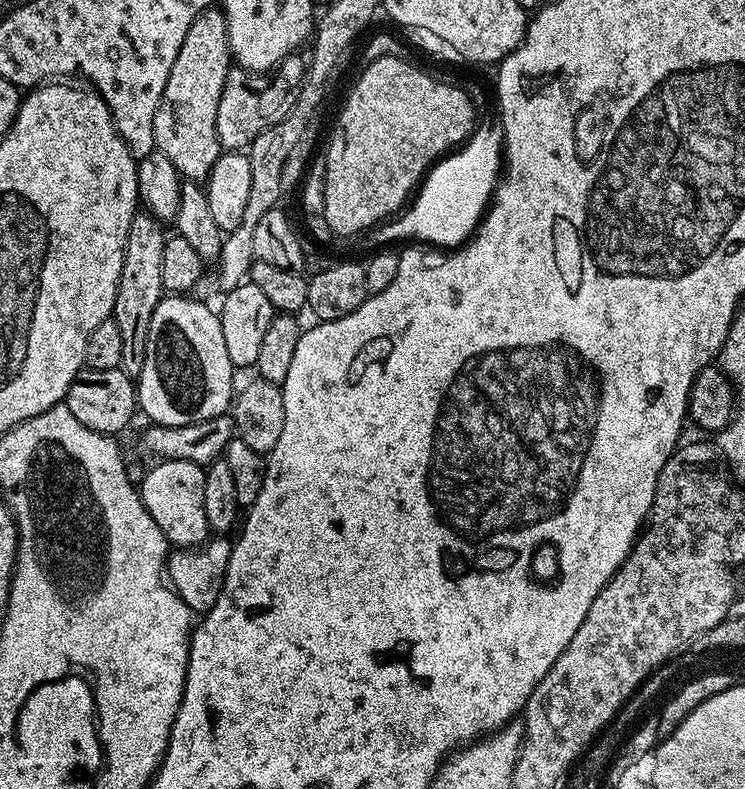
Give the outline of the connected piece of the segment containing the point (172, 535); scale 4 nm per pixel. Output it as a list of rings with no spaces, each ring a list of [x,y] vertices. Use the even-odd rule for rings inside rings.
[[[161,460],[153,465],[145,474],[144,481],[138,484],[142,502],[146,510],[150,510],[150,518],[158,522],[158,530],[162,530],[173,549],[200,547],[210,536],[204,508],[204,468],[194,462],[181,460]]]

